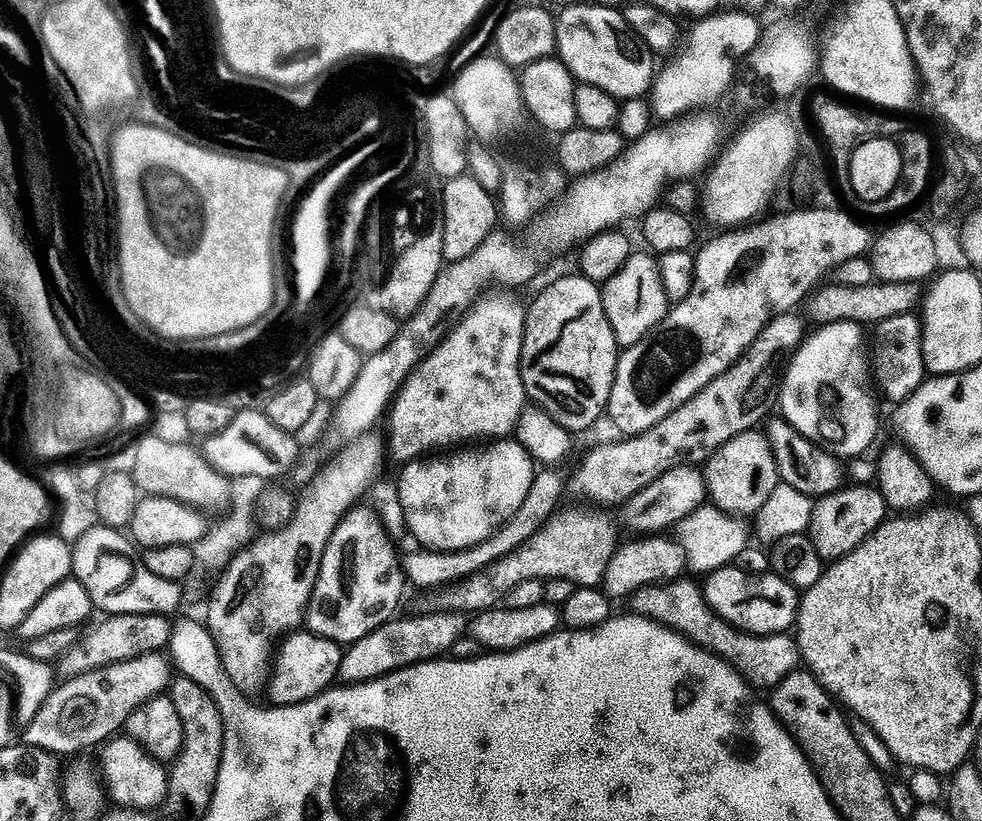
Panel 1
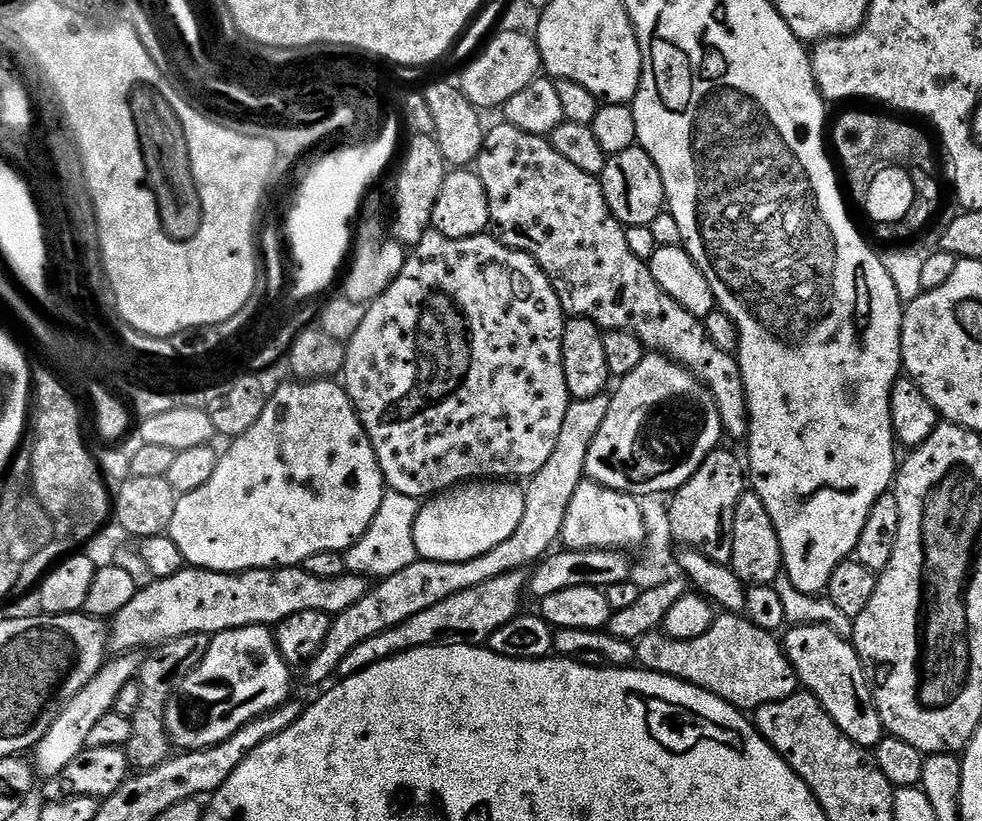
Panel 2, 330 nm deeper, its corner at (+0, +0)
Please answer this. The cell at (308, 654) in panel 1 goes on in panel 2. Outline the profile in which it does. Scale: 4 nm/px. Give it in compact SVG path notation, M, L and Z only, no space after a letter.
M263 624L247 625L244 628L227 629L209 639L208 649L200 665L172 690L172 697L166 706L166 730L168 739L177 749L184 744L196 744L193 750L202 750L218 742L226 742L242 726L278 706L287 704L292 692L293 665L283 656L276 644L276 633Z

